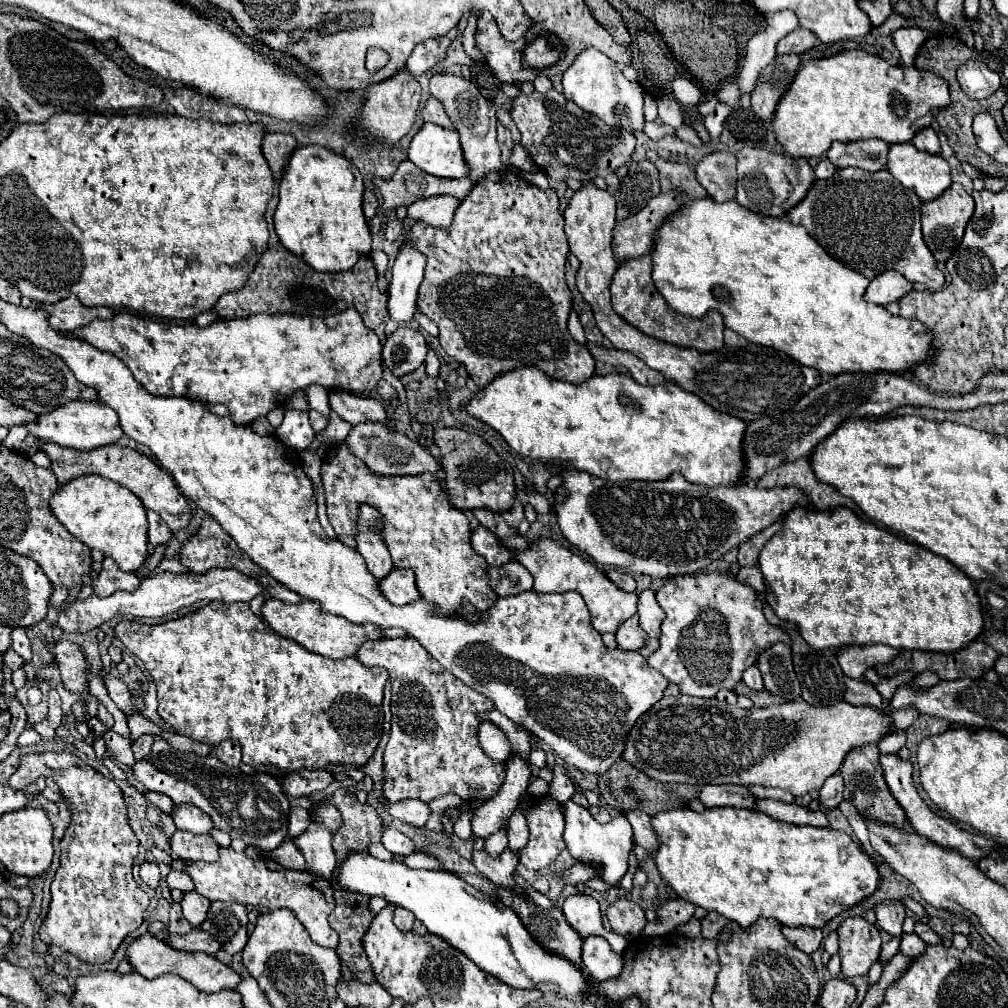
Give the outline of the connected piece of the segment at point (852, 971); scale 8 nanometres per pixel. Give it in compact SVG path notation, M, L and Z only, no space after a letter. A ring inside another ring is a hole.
M846 918L838 928L840 972L848 978L864 976L880 954L878 928L864 918Z

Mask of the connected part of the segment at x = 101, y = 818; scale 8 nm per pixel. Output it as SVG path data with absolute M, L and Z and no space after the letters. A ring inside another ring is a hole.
M68 750L24 754L10 778L10 786L24 790L40 776L52 778L60 786L72 810L72 822L60 840L60 868L52 880L48 916L38 930L40 940L88 964L110 962L120 942L140 928L144 910L148 908L146 892L132 878L138 840L128 826L122 792L110 778Z

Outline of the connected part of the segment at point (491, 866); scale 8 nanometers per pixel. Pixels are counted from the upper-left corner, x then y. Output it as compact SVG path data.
M506 848L498 856L490 856L484 850L472 850L472 864L482 876L492 880L492 884L516 890L514 868L518 866L518 858L510 848Z

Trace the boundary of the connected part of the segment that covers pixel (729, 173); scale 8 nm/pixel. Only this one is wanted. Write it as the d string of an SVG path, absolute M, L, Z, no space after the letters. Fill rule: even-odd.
M710 152L696 166L696 180L712 200L728 202L736 196L736 156L730 152Z

